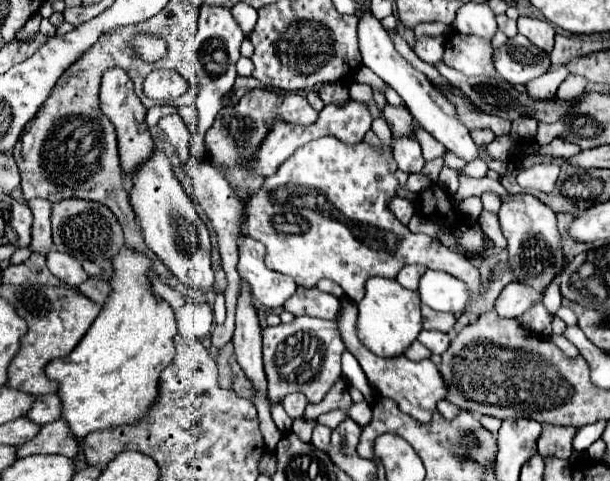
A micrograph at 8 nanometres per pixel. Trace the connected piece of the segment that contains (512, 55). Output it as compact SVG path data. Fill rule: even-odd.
M516 35L494 51L494 67L508 83L524 85L550 69L550 57L524 35Z

